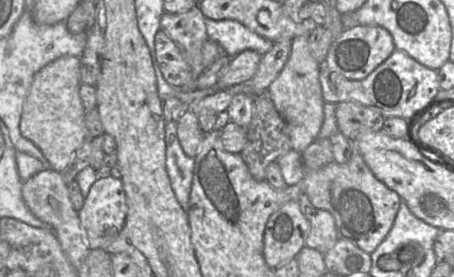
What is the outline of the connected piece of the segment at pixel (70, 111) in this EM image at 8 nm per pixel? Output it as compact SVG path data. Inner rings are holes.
M62 56L43 68L33 77L27 92L20 120L21 134L33 142L51 165L62 172L76 151L86 140L85 108L79 95L81 59Z

